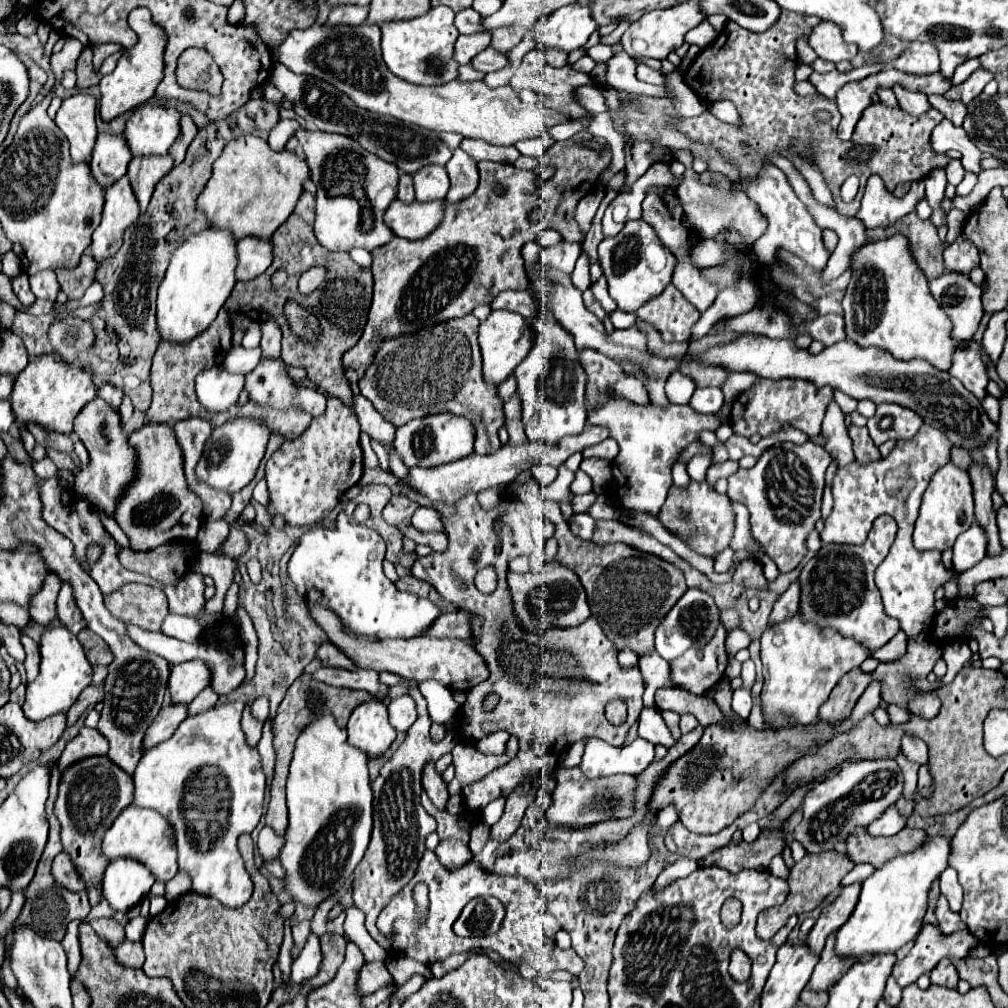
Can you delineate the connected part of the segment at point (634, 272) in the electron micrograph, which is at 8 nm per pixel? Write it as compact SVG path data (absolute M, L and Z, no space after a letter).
M628 221L616 237L604 239L598 245L598 261L608 281L610 297L616 301L618 309L626 313L636 313L640 305L648 303L648 299L662 295L670 285L670 275L676 265L676 257L660 243L656 231L646 221Z

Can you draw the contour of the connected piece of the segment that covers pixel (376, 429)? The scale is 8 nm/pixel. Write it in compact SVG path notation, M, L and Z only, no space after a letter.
M354 395L352 397L352 409L360 421L360 427L364 433L368 433L372 439L380 441L380 443L392 443L394 441L394 433L396 427L392 423L388 423L374 407L368 399L364 399L362 395Z

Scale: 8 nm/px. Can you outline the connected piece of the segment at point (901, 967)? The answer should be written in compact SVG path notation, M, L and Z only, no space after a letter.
M924 925L916 937L910 953L894 965L892 977L900 987L908 983L916 983L916 979L924 973L930 973L940 959L944 957L966 957L978 941L970 931L958 931L952 935L944 935L934 925Z

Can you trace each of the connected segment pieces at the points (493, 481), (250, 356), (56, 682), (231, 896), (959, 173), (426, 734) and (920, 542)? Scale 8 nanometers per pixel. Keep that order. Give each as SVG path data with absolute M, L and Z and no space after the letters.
M586 427L580 435L574 435L574 437L566 437L566 439L560 439L560 443L556 445L544 445L544 443L534 443L534 441L526 441L526 443L518 443L518 445L502 445L496 453L490 453L490 455L478 455L478 453L472 453L464 459L458 459L458 461L452 461L452 463L446 463L446 465L438 465L438 467L430 467L430 469L424 469L424 467L412 467L410 469L410 477L408 477L408 483L410 487L414 487L416 491L420 491L422 495L430 497L434 503L446 503L446 505L452 505L456 503L462 495L466 493L478 493L482 489L488 489L488 487L494 487L494 485L508 485L514 481L514 477L520 473L520 471L526 471L526 469L532 469L534 465L538 463L546 463L546 465L562 465L572 453L580 453L584 447L590 447L590 445L596 445L600 441L604 441L608 437L608 427Z
M232 347L224 359L224 369L232 373L246 375L260 363L260 349L244 349L244 347Z
M48 627L40 637L40 673L38 677L26 685L26 701L22 705L24 715L30 721L42 721L56 713L66 713L82 689L92 683L92 665L84 657L82 645L66 627Z
M230 701L184 719L170 739L144 751L134 771L134 805L150 807L172 823L176 833L178 865L182 871L190 873L194 891L216 897L226 907L240 907L252 895L252 881L246 875L236 843L242 833L252 833L258 825L266 789L266 775L262 771L260 753L256 747L246 743L246 735L240 727L242 709L242 701Z
M952 159L952 161L950 161L950 165L946 167L948 183L950 183L950 185L954 185L954 187L956 187L956 185L962 181L964 173L966 173L966 171L964 171L964 167L962 167L962 163L960 163L958 159Z
M408 683L408 695L416 701L418 707L418 721L408 729L406 739L400 743L396 753L382 765L380 775L372 783L374 791L374 831L372 841L368 845L368 851L364 853L364 859L354 871L354 905L360 907L366 913L366 929L372 935L372 939L386 951L392 951L392 941L384 939L384 935L376 927L376 919L380 911L384 909L384 903L388 903L400 887L404 887L412 875L416 873L416 865L424 853L424 839L428 833L436 831L436 821L430 817L422 805L420 805L420 773L426 763L436 761L444 753L450 753L454 745L458 743L458 735L446 735L442 741L434 743L430 739L430 715L426 709L426 699L416 689L416 683Z
M954 463L944 465L936 475L932 475L928 489L922 495L920 513L914 529L914 547L920 551L936 549L944 551L954 545L956 537L974 523L974 499L972 483L964 469L954 467Z

